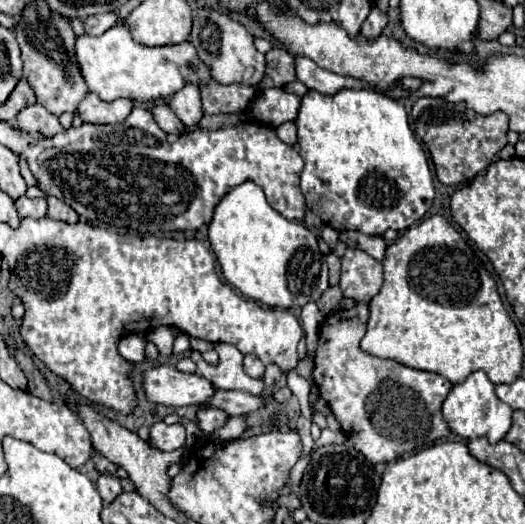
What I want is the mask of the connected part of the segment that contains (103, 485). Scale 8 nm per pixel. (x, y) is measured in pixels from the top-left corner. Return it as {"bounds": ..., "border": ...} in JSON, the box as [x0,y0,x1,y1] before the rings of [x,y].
{"bounds":[97,474,123,504],"border":[[[101,474],[99,480],[97,480],[97,490],[99,490],[103,502],[109,504],[109,502],[113,502],[113,500],[121,494],[123,488],[121,488],[119,478],[115,478],[115,476],[111,476],[111,474]]]}

